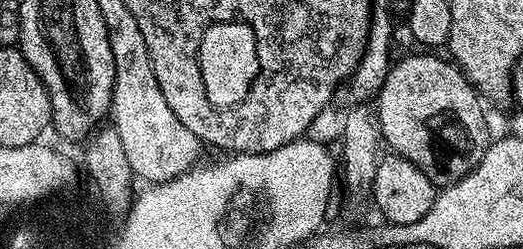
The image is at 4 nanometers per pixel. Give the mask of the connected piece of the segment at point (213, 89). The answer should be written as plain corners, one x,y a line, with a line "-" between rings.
217,22
207,27
199,49
199,67
207,99
214,107
235,107
247,98
259,75
256,34
247,22

